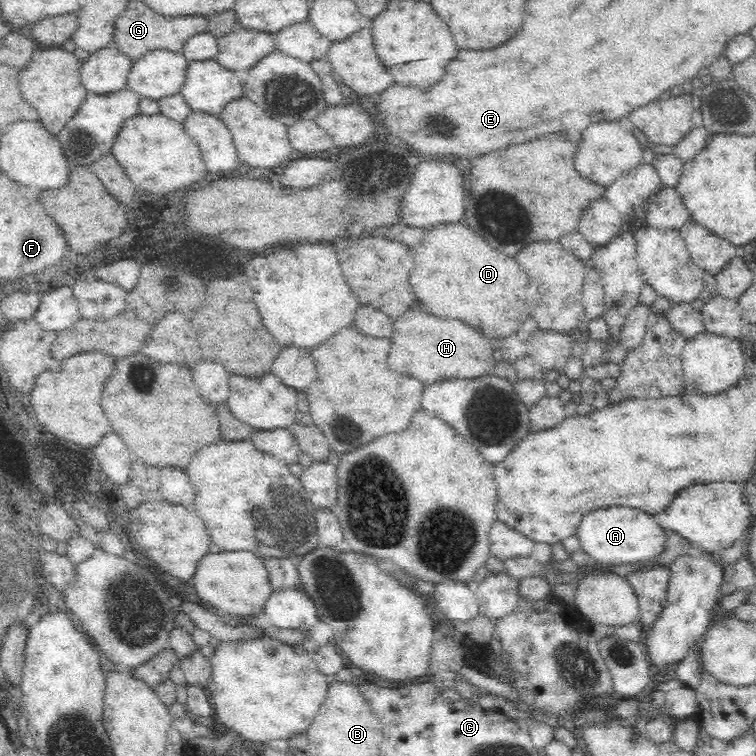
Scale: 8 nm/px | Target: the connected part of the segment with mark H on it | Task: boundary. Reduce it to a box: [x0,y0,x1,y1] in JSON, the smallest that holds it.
[388,304,496,384]

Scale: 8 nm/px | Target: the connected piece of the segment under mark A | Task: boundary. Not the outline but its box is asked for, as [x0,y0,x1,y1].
[577,506,666,565]

